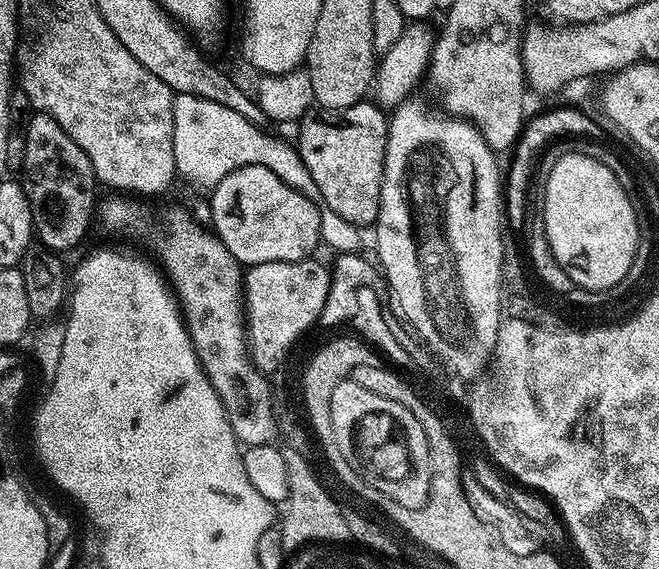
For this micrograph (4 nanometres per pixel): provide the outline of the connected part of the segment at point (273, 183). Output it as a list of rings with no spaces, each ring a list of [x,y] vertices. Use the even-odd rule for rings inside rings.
[[[247,164],[222,178],[211,189],[212,224],[220,241],[242,266],[262,262],[306,260],[321,243],[320,213],[317,201],[282,182],[266,166]]]

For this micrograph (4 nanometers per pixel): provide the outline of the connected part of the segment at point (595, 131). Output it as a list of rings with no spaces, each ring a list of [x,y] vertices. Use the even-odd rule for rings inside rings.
[[[565,106],[566,108],[552,108],[549,112],[540,112],[536,117],[525,123],[519,140],[514,145],[511,153],[512,165],[506,168],[506,191],[502,196],[502,208],[506,213],[506,224],[513,228],[518,234],[524,232],[524,216],[528,208],[528,187],[533,177],[534,165],[538,157],[553,142],[561,138],[583,137],[585,140],[599,141],[600,128],[584,112],[579,112],[579,107]]]

